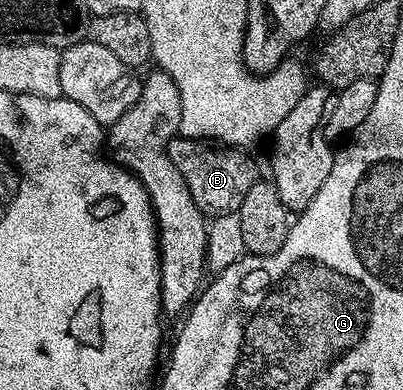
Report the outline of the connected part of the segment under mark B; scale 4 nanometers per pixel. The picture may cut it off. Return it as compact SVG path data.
M177 136L168 146L170 160L174 160L174 168L182 172L182 180L186 188L190 188L190 196L194 196L194 204L213 215L230 214L239 211L246 192L258 181L256 162L240 148L217 148L204 140Z

